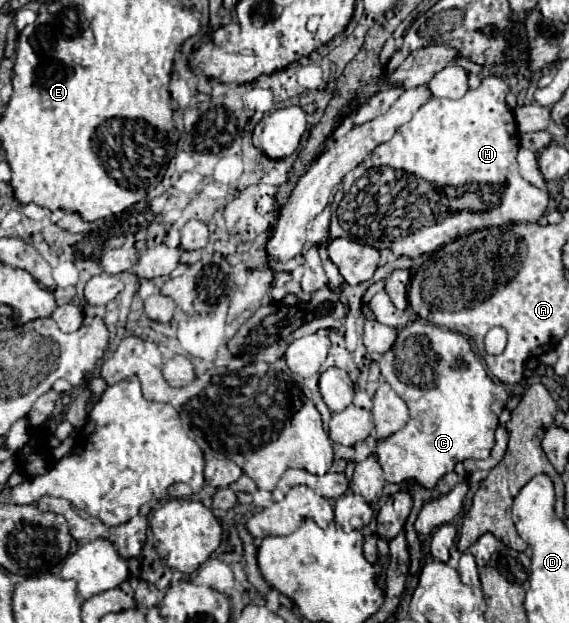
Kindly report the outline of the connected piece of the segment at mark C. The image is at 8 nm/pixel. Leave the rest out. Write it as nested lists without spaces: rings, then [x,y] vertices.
[[[412,322],[398,332],[394,346],[382,356],[380,372],[384,380],[396,390],[410,410],[410,422],[400,432],[376,442],[378,462],[390,484],[416,482],[422,488],[434,488],[446,472],[452,472],[456,462],[466,458],[488,458],[494,446],[494,430],[498,428],[498,416],[506,408],[508,392],[502,382],[494,382],[484,362],[474,354],[470,340],[458,332],[430,322]]]

